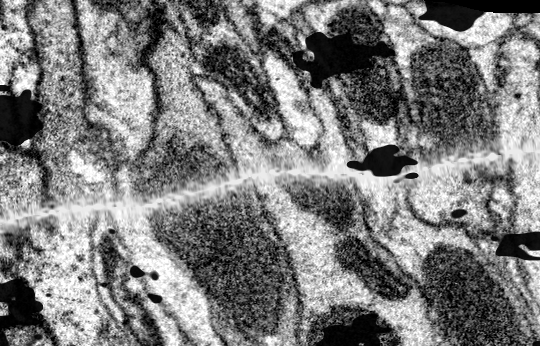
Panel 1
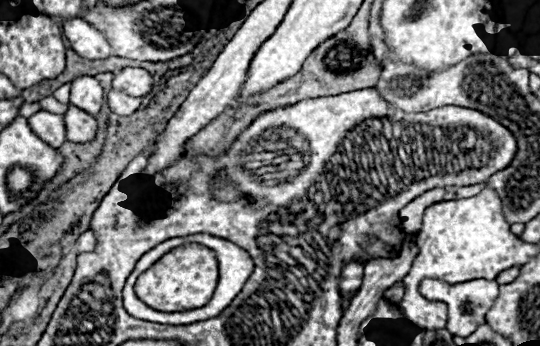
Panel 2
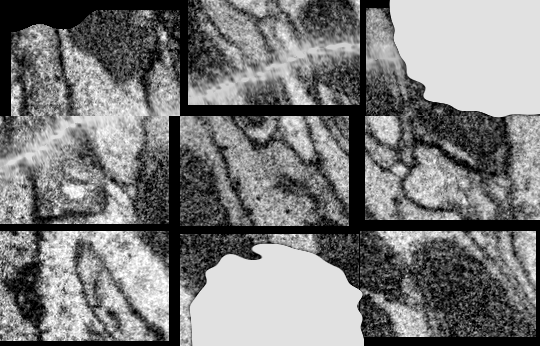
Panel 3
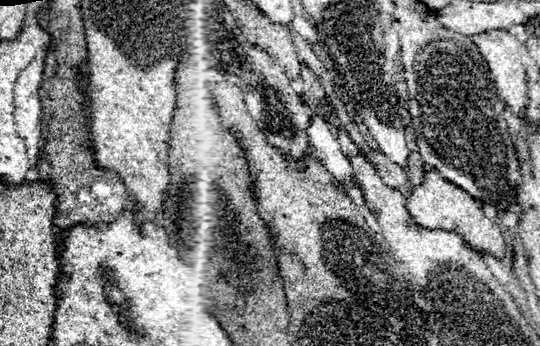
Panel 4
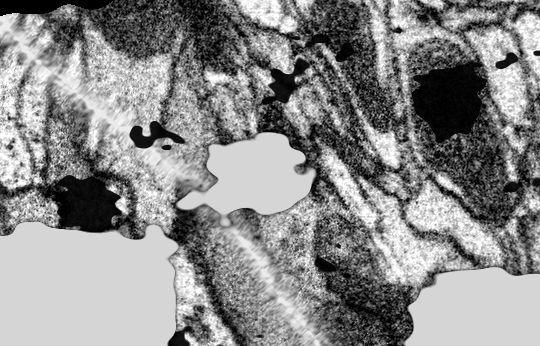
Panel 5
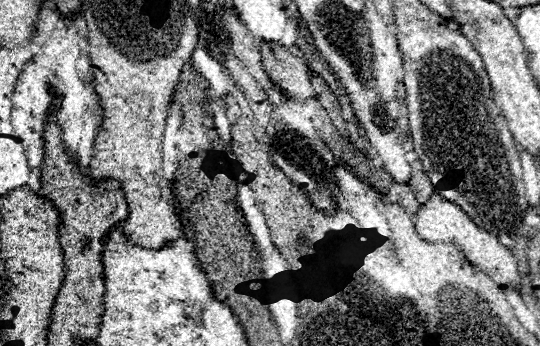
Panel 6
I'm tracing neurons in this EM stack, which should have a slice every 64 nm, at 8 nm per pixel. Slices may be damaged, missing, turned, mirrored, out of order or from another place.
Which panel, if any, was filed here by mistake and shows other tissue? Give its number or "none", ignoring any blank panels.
2

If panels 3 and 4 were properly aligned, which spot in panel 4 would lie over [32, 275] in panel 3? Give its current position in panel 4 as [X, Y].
[45, 273]

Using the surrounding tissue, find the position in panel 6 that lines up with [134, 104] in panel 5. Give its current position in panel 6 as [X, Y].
[141, 108]

